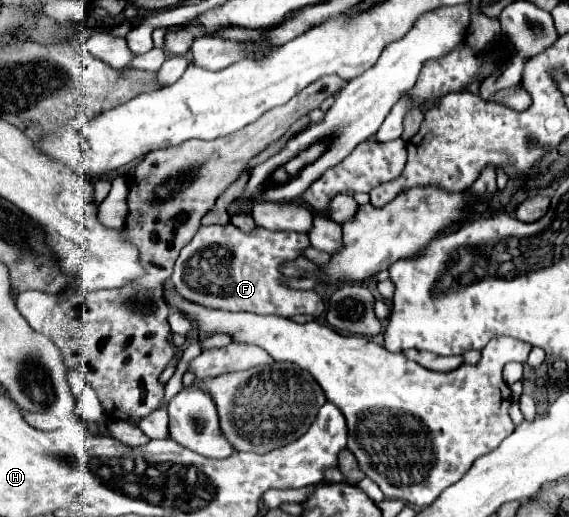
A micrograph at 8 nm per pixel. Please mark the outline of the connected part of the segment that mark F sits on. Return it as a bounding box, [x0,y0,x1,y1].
[171,225,325,317]

